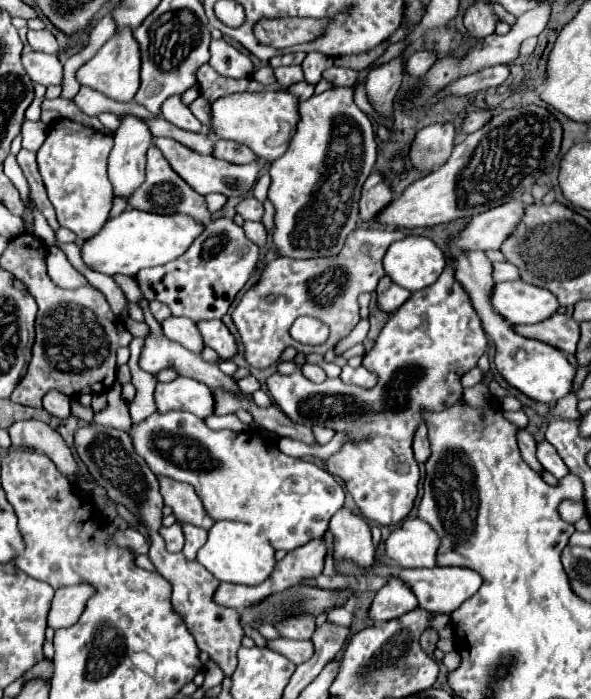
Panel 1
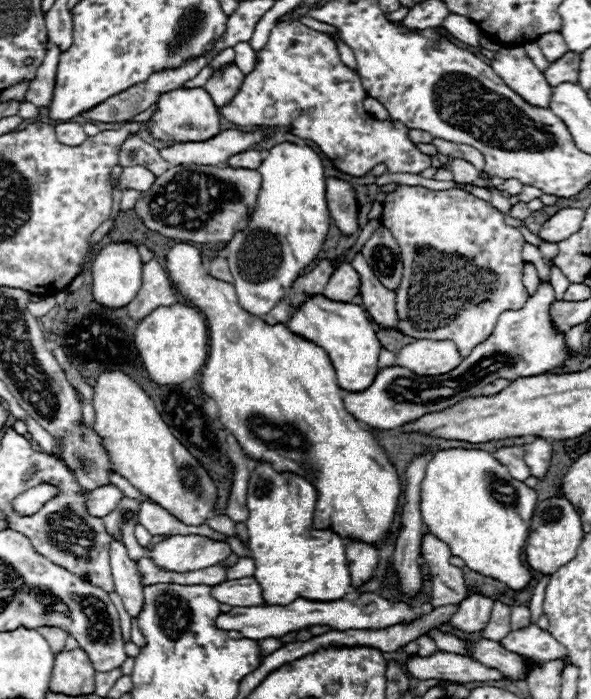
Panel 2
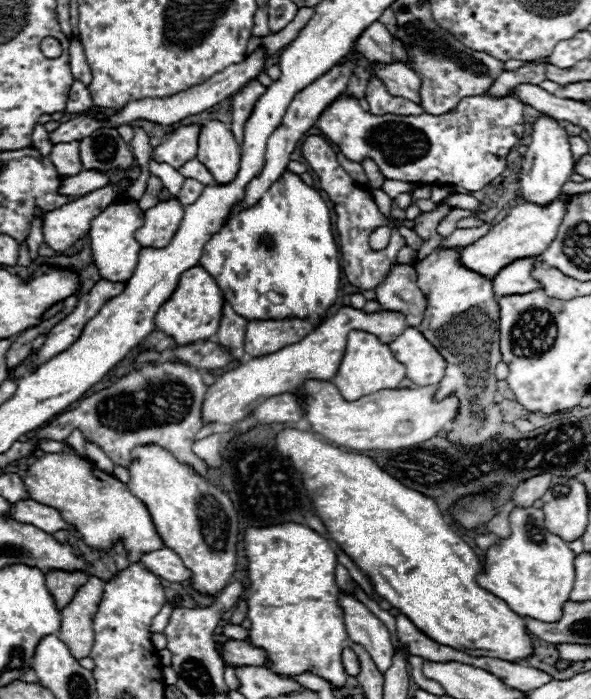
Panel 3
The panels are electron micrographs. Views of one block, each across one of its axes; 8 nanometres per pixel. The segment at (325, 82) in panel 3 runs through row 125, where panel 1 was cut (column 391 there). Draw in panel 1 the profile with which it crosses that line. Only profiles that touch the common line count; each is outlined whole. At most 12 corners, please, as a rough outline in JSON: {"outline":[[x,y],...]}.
{"outline":[[384,276],[376,288],[378,310],[394,314],[410,292]]}

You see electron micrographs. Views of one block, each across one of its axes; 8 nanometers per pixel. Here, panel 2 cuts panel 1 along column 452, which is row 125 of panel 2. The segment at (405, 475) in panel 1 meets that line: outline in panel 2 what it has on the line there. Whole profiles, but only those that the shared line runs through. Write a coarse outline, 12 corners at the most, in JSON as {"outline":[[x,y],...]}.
{"outline":[[272,28],[220,114],[312,140],[340,172],[420,174],[330,36]]}

